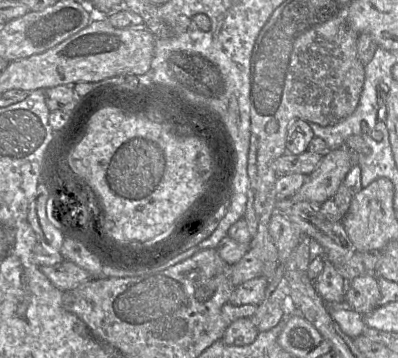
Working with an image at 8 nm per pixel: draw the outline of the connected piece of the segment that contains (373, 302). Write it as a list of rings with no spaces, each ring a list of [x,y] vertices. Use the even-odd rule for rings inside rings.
[[[365,273],[347,281],[344,303],[361,315],[366,315],[377,308],[379,298],[380,291],[374,273]]]

